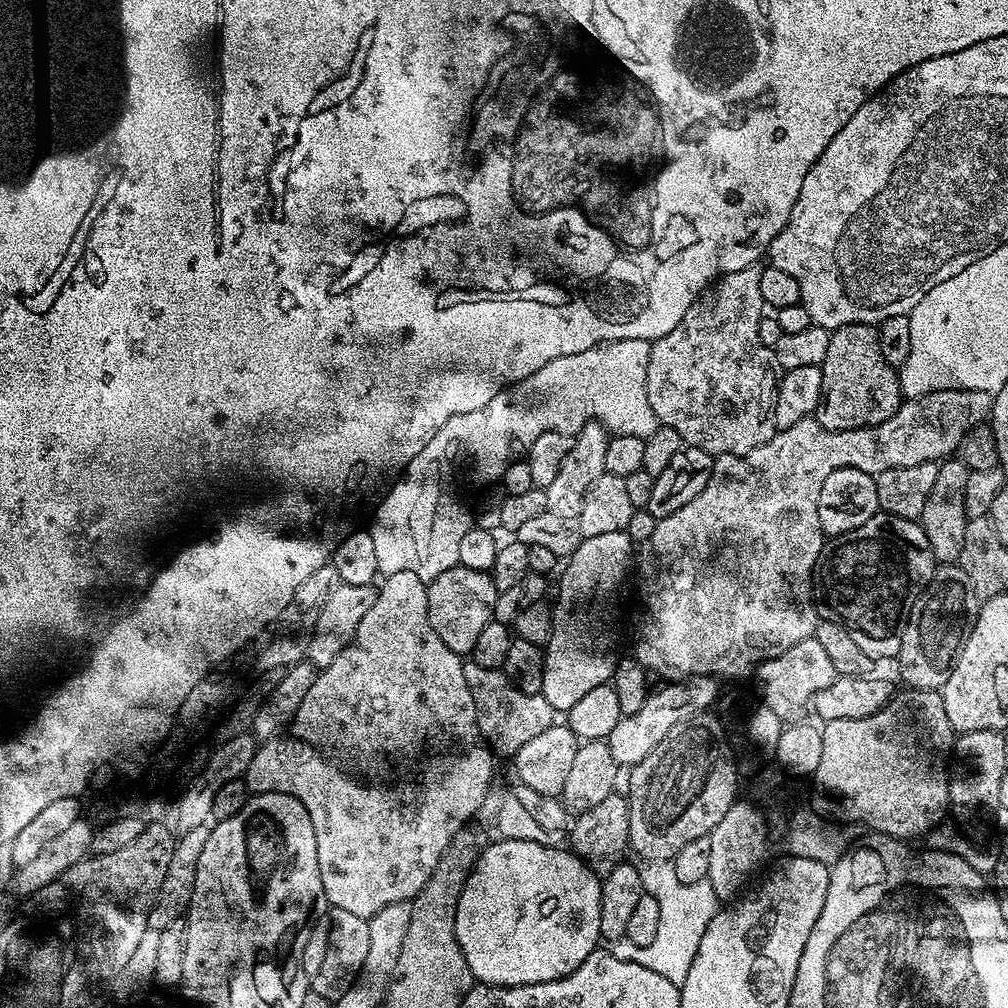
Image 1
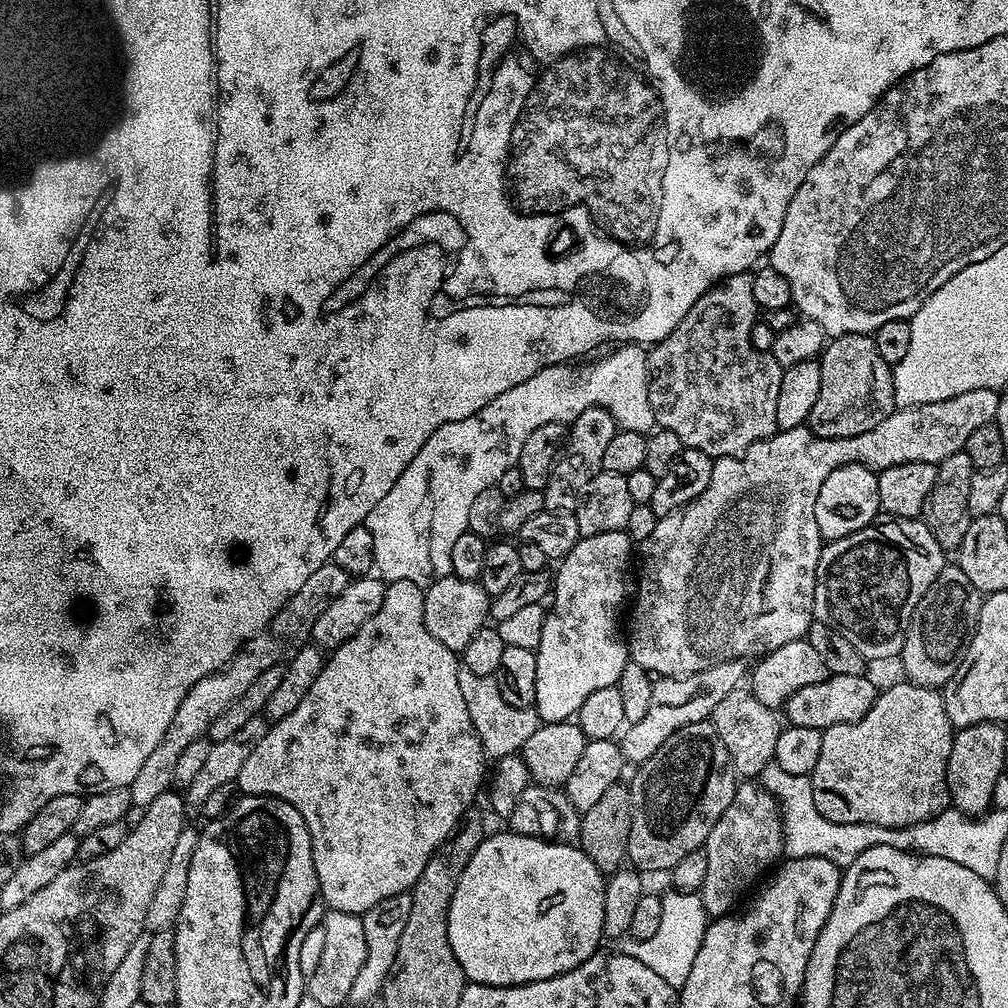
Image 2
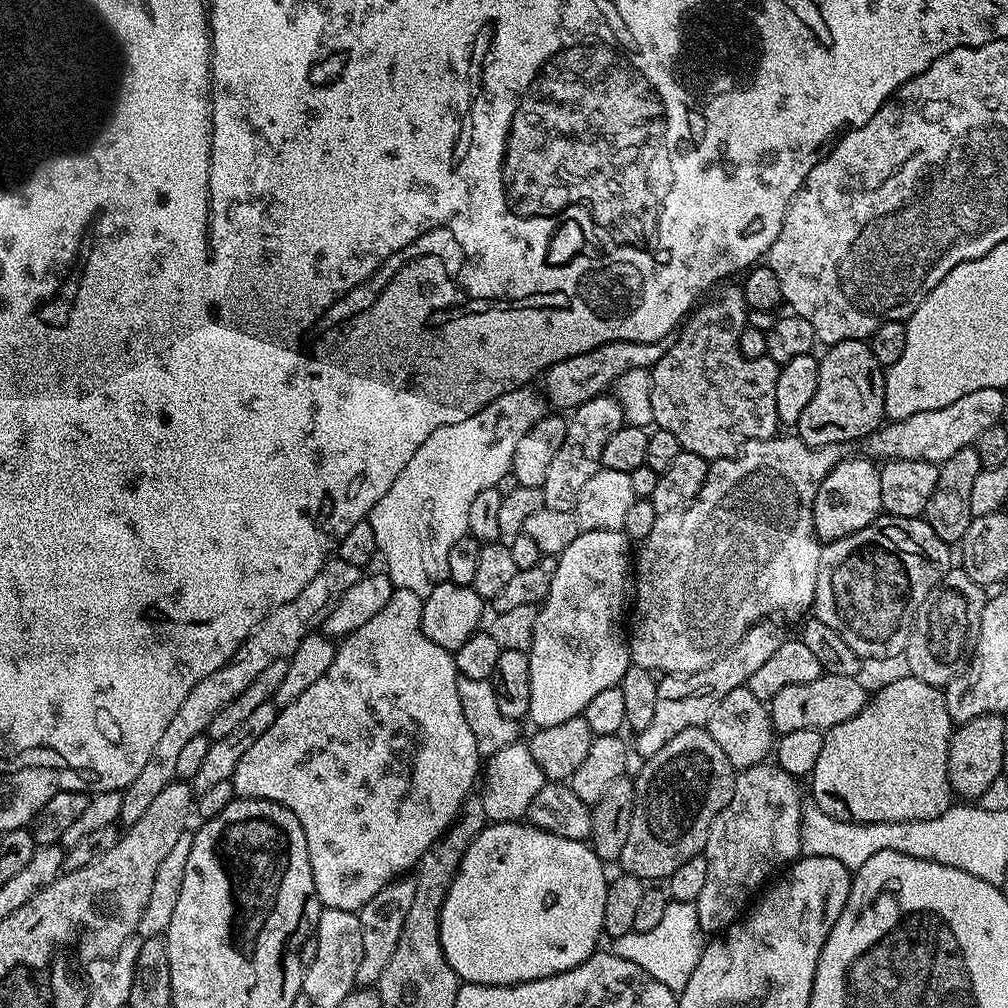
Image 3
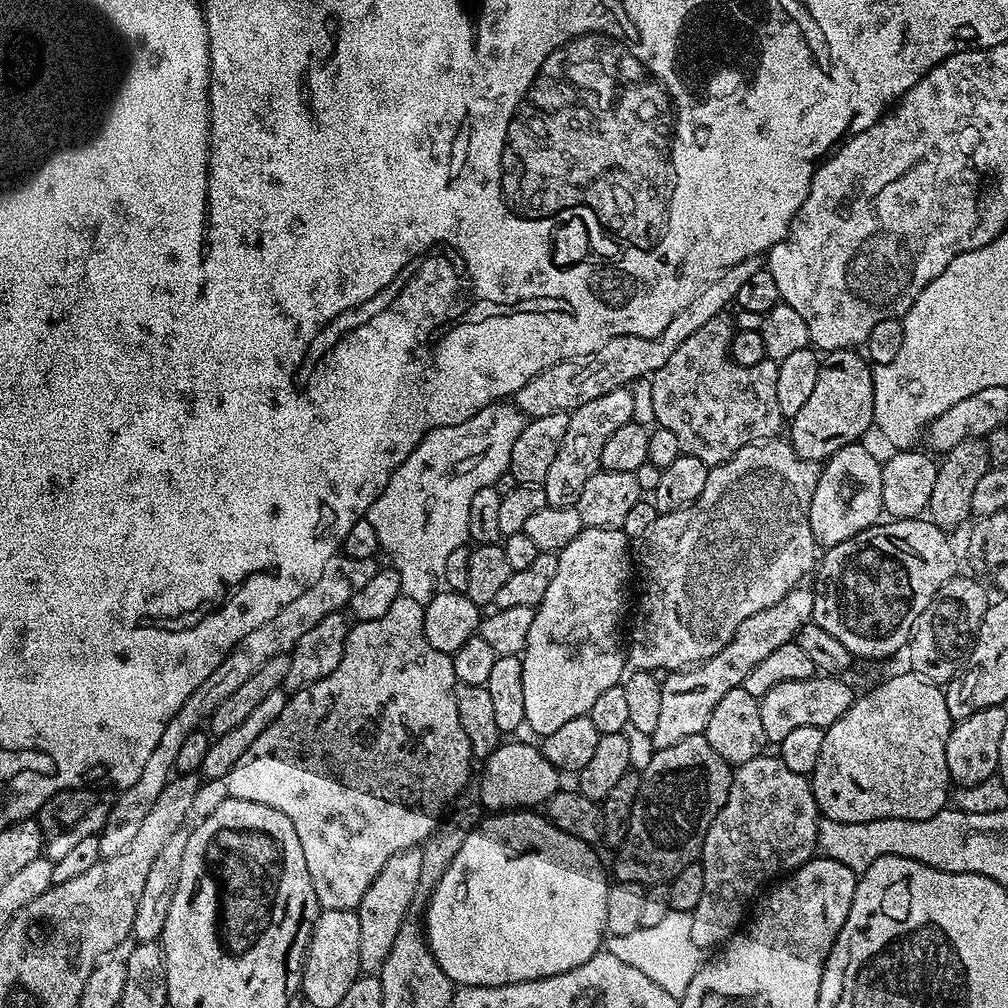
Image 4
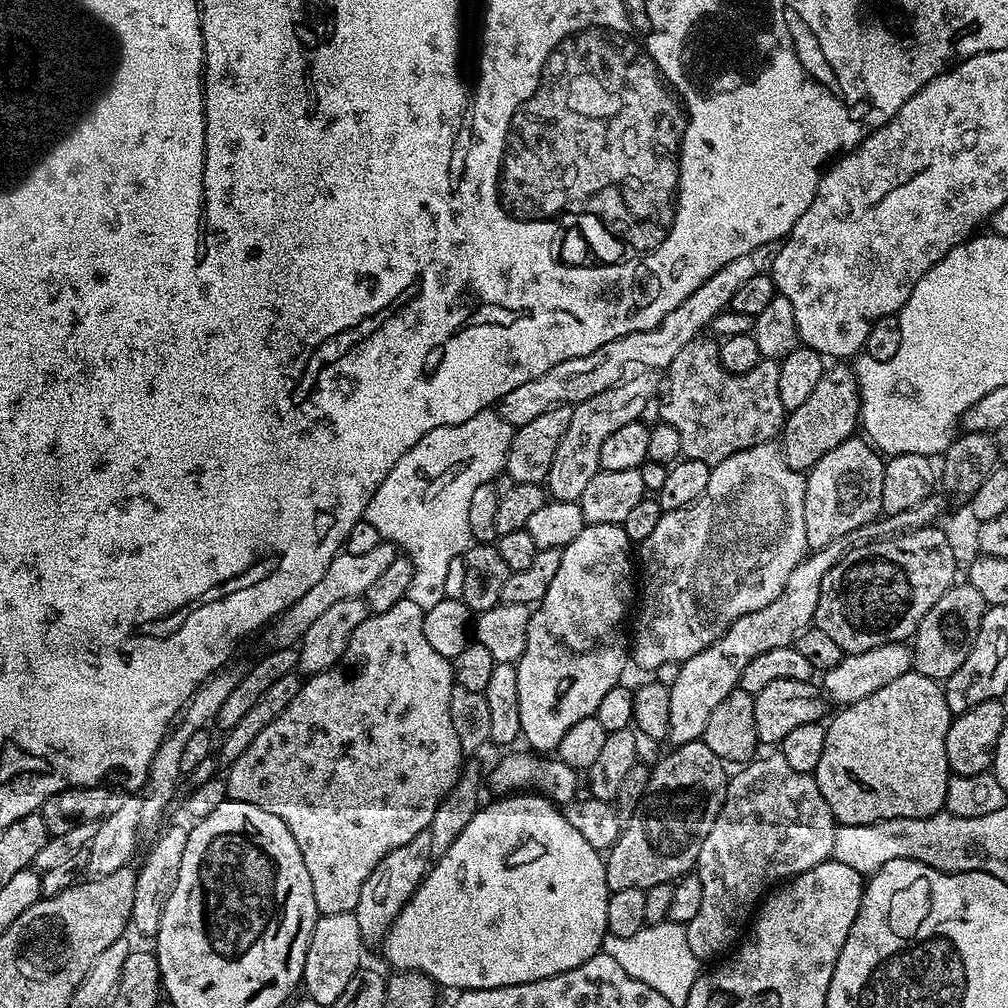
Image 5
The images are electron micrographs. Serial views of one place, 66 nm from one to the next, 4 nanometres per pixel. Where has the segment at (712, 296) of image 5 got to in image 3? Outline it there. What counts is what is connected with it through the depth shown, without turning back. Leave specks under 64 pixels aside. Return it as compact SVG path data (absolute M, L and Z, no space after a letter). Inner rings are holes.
M611 340L608 344L598 346L589 352L566 358L543 373L544 388L542 395L553 409L571 410L582 402L590 402L590 398L605 395L620 379L622 374L639 368L650 370L662 358L666 347L664 340L654 342L634 342L633 340Z

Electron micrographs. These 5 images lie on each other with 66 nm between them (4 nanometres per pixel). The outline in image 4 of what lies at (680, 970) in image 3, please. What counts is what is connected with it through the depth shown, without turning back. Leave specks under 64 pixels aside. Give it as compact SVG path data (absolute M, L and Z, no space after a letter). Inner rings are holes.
M668 912L662 922L649 928L634 930L629 936L608 936L606 950L614 954L614 958L634 966L646 978L650 978L657 986L662 986L666 994L677 998L686 994L686 986L690 986L694 974L702 963L702 950L694 946L694 938L690 938L692 914L690 912Z

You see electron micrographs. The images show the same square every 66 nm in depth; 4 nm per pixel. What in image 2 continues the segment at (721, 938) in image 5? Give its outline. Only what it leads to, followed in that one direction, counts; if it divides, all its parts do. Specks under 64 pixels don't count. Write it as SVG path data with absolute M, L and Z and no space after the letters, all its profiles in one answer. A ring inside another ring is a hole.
M737 783L726 814L714 822L714 830L710 830L702 850L706 854L706 882L698 894L709 917L729 915L743 898L744 891L785 855L784 819L780 816L779 799L763 783Z

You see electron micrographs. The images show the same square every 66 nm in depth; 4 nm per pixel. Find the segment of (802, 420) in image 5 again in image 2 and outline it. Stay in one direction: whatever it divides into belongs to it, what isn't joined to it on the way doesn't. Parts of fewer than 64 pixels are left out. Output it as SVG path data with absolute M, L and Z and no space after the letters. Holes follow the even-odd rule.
M869 333L833 336L819 357L822 386L806 427L822 438L850 438L874 430L898 405L894 398L893 365L882 362L875 339Z

